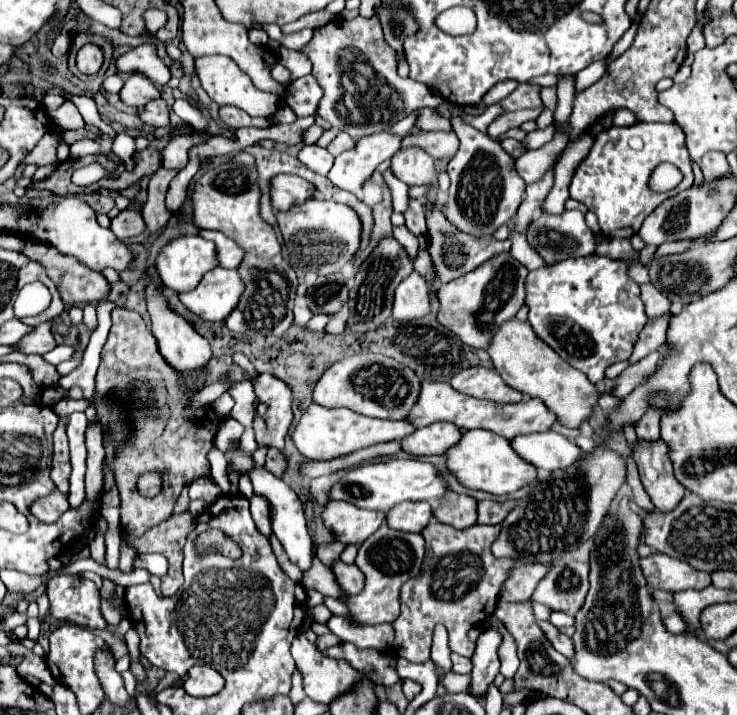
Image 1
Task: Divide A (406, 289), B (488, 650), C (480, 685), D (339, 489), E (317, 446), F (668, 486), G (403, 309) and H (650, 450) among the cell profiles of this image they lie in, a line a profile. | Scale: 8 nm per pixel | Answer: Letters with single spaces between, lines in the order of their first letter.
A G
B C
D
E
F H

